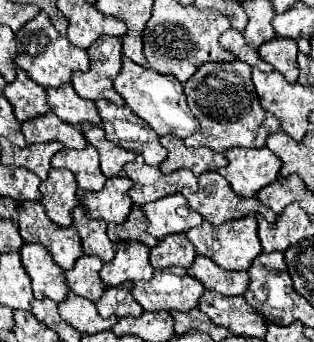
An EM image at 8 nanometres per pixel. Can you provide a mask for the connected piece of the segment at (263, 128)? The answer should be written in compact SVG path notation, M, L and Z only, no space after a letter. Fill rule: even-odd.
M221 62L203 64L185 84L185 96L191 112L201 122L201 130L185 138L187 148L207 146L215 152L225 152L227 148L263 148L269 134L279 132L279 120L265 112L259 104L257 92L251 82L251 68L245 62Z

